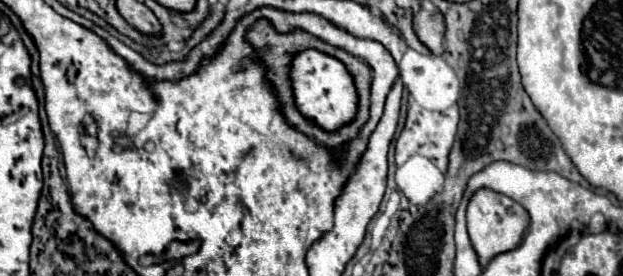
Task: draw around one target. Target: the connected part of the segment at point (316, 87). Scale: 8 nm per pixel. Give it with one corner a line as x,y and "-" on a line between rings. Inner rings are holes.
315,49
303,51
293,59
291,79
293,79
295,101
297,101
299,111
305,117
313,119
321,129
335,131
355,117
357,91
353,85
353,77
347,73
347,69
343,67
341,61
337,61
325,53
319,53

